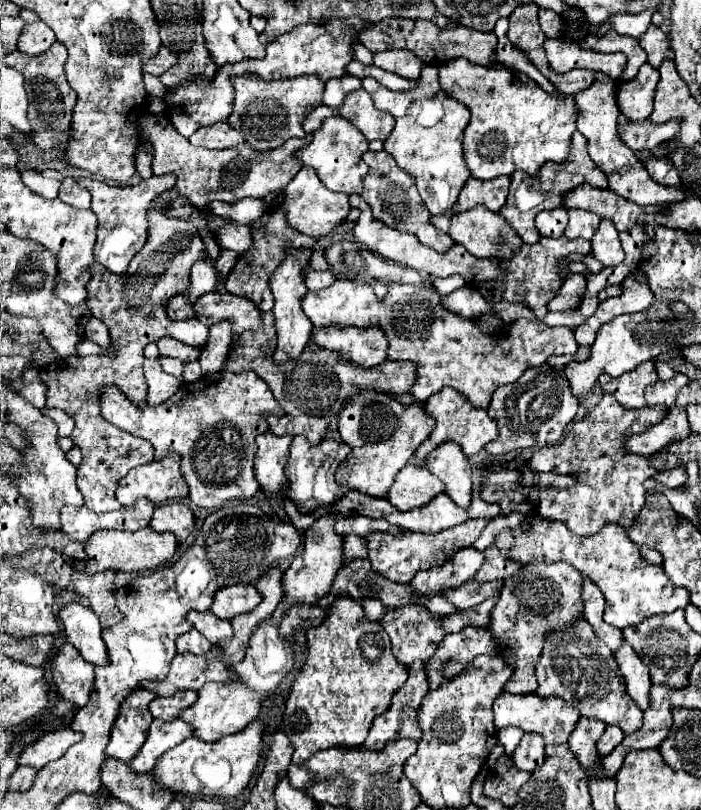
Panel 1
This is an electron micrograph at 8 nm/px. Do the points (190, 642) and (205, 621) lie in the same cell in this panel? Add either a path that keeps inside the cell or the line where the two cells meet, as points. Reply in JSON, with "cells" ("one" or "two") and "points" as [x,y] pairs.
{"cells":"two","points":[[191,627],[194,627],[195,631],[200,632],[208,642],[211,642],[212,646]]}

